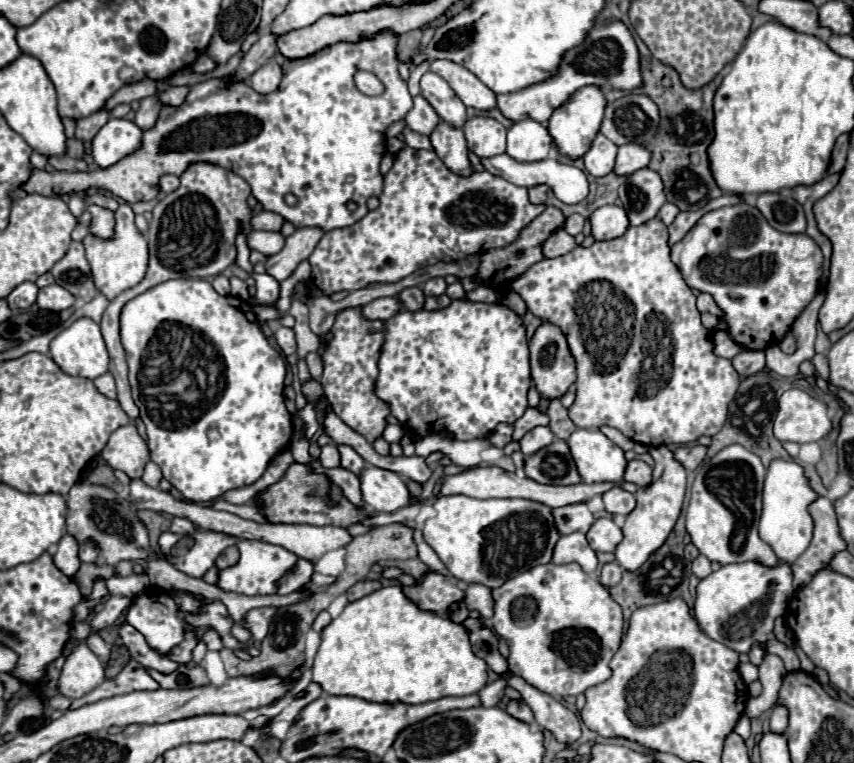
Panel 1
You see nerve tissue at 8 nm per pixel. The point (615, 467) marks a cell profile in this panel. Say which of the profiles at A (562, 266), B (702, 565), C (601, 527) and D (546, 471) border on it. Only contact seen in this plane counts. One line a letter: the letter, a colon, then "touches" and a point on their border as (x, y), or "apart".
A: touches (588, 428)
B: apart
C: apart
D: touches (573, 461)

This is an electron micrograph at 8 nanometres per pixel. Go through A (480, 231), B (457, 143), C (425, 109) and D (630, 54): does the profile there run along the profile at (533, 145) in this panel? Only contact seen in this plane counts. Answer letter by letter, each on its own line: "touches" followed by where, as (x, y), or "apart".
A: apart
B: apart
C: apart
D: touches (531, 118)

